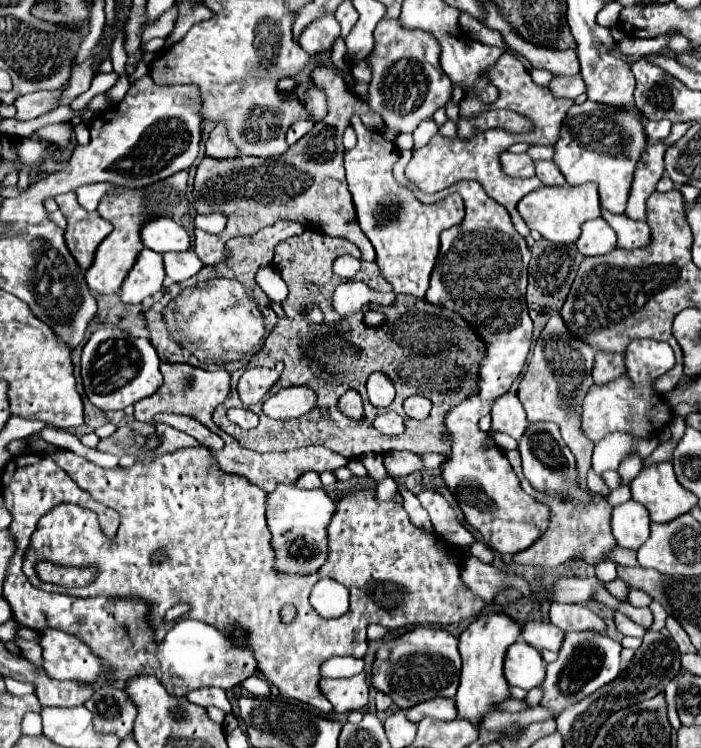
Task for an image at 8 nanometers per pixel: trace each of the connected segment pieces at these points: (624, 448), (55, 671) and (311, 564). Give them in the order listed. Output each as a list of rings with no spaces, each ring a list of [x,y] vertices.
[[[609,433],[595,443],[593,469],[597,475],[601,475],[607,469],[617,469],[623,457],[639,455],[641,459],[647,459],[657,445],[659,441],[655,435],[635,437],[631,433]]]
[[[45,629],[41,631],[41,647],[43,669],[51,679],[91,683],[105,671],[101,659],[95,657],[83,641],[69,633]]]
[[[277,485],[267,493],[267,525],[273,533],[277,571],[307,575],[317,571],[327,559],[327,523],[335,511],[335,501],[323,489],[301,491],[295,485]]]

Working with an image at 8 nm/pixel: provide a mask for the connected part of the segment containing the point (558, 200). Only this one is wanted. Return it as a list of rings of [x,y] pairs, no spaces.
[[[585,183],[577,187],[561,185],[561,187],[543,187],[543,189],[531,191],[517,203],[517,211],[527,223],[527,227],[539,231],[545,239],[553,243],[573,243],[581,233],[581,225],[601,215],[601,205],[597,195],[597,185]]]

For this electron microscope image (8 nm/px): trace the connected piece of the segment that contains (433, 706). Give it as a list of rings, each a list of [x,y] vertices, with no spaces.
[[[435,697],[431,701],[423,701],[411,709],[405,711],[407,719],[417,723],[423,717],[433,717],[433,719],[441,719],[441,721],[451,721],[457,717],[455,713],[455,701],[453,699],[443,699],[443,697]]]

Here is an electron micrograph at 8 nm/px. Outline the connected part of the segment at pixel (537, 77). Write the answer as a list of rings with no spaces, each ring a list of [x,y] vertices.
[[[532,68],[530,71],[531,77],[535,83],[541,86],[548,86],[550,81],[555,77],[550,71],[545,71],[545,69],[535,69]]]

